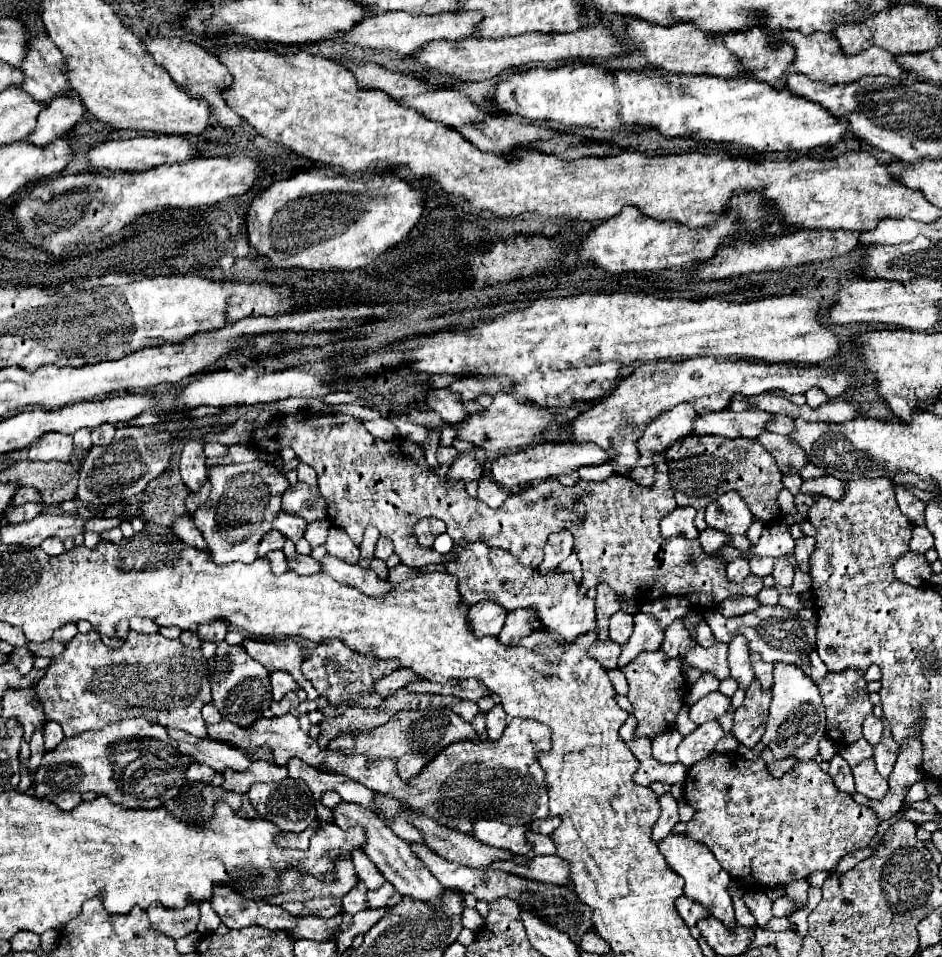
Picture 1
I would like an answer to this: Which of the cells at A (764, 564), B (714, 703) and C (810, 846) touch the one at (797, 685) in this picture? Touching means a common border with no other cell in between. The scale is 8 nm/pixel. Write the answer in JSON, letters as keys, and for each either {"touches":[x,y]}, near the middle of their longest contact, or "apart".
{"A":"apart","B":"apart","C":{"touches":[806,760]}}

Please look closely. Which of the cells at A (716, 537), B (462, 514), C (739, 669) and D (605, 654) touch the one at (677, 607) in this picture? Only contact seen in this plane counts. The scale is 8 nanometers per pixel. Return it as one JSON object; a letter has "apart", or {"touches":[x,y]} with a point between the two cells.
{"A":"apart","B":{"touches":[670,595]},"C":"apart","D":"apart"}

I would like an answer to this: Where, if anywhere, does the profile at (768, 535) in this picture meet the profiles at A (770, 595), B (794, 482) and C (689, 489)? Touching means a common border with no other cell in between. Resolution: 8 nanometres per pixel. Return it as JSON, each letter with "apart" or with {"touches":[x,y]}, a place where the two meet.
{"A":"apart","B":"apart","C":{"touches":[773,521]}}

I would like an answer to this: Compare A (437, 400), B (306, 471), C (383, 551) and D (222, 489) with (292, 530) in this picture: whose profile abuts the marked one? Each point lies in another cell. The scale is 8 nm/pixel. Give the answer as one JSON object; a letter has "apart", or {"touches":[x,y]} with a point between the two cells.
{"A":"apart","B":"apart","C":"apart","D":{"touches":[274,519]}}

